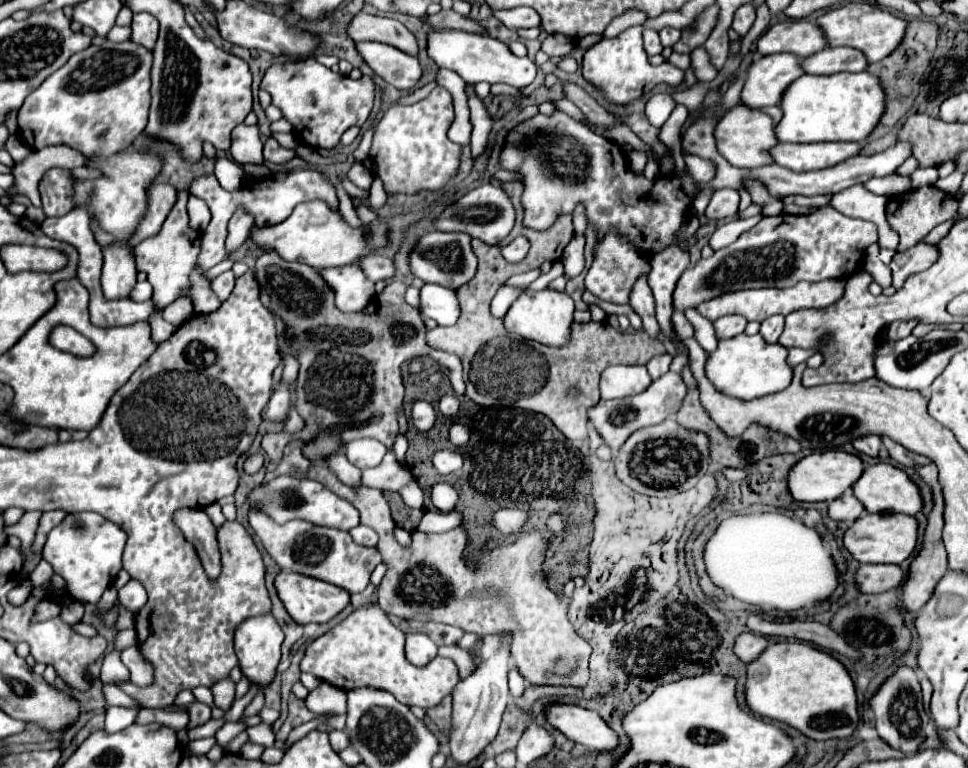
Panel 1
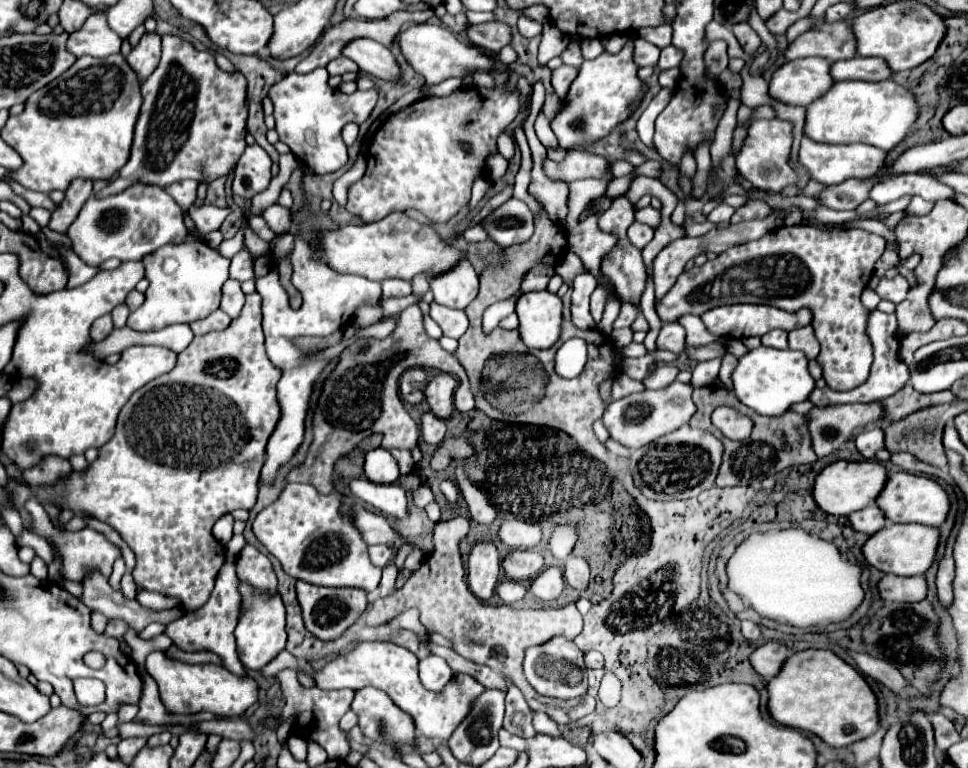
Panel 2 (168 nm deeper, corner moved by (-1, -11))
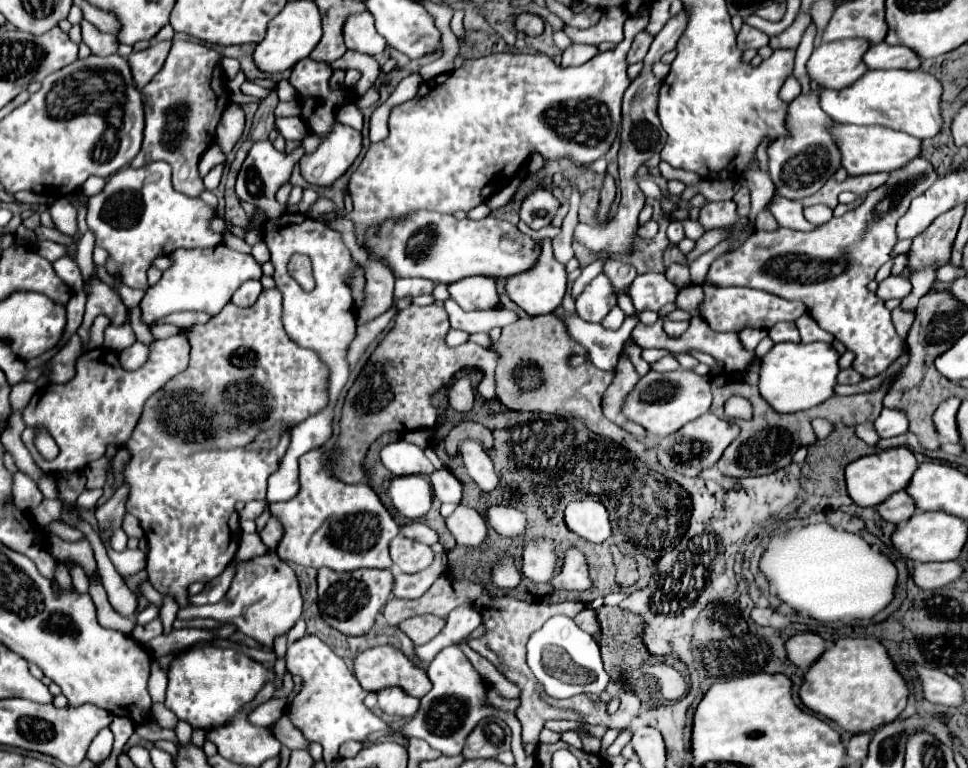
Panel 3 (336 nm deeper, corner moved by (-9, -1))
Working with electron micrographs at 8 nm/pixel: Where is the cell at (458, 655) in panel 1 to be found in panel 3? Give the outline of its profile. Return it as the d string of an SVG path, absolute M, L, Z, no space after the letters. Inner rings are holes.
M459 641L457 645L463 647L461 651L467 655L467 659L471 661L471 665L475 667L475 671L485 679L485 683L489 683L491 687L495 687L499 693L505 693L507 697L519 697L519 695L521 695L521 689L519 689L515 683L507 681L493 663L489 663L485 657L481 657L481 655L475 653L473 649L469 649L463 641Z

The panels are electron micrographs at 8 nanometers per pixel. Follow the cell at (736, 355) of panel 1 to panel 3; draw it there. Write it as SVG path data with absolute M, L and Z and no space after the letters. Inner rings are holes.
M777 343L759 363L759 393L777 413L811 409L833 395L839 353L829 343Z

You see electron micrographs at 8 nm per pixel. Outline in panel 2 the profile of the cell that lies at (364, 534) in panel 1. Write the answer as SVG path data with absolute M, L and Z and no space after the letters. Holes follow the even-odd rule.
M371 545L371 547L369 547L369 557L371 557L373 565L385 567L387 563L395 561L397 553L393 553L393 551L391 551L389 547L385 547L385 545Z

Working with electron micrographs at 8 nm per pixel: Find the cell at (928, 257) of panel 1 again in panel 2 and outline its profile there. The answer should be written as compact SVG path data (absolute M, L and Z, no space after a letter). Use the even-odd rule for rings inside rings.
M897 275L895 279L883 277L883 279L879 281L879 285L875 287L875 293L877 293L881 299L887 299L887 301L899 305L901 301L907 299L907 289L909 289L907 279L905 279L903 275Z

